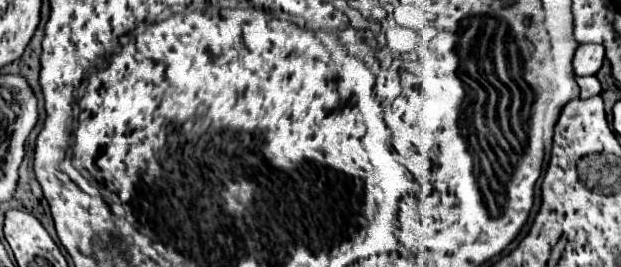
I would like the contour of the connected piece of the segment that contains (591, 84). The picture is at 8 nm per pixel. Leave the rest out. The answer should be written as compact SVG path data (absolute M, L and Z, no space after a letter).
M576 77L576 81L580 85L580 97L582 99L600 95L600 91L602 91L602 85L600 85L600 81L596 77Z

